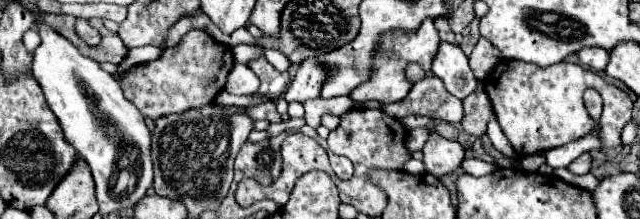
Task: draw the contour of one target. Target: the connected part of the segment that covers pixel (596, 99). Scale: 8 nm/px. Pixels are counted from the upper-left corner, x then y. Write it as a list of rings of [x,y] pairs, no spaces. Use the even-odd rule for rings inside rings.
[[[587,89],[583,96],[585,108],[587,112],[593,116],[593,118],[599,118],[601,114],[601,108],[603,108],[603,102],[599,93],[594,89]]]

